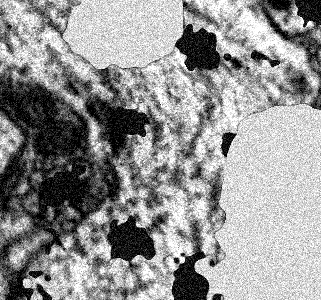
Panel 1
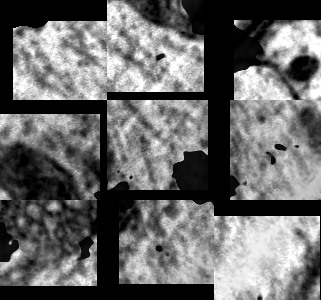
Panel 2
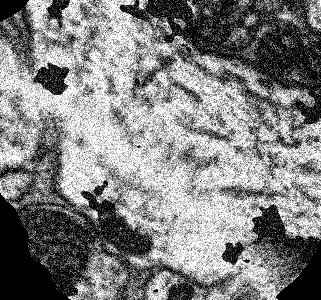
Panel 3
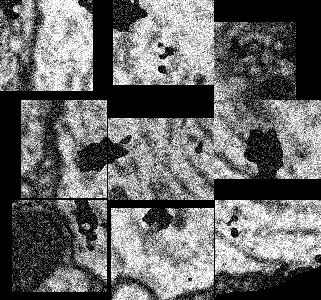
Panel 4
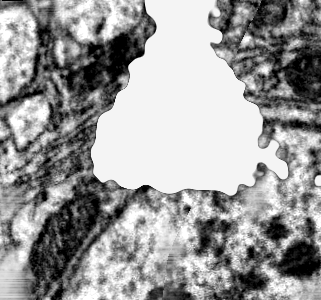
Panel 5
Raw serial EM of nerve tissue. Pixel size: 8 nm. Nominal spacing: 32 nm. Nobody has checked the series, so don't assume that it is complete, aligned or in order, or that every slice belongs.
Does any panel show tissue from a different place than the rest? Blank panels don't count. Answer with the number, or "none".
5

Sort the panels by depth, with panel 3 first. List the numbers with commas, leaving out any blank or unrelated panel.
3, 2, 1, 4

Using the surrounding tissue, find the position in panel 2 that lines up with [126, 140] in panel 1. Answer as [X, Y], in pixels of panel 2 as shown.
[116, 161]

